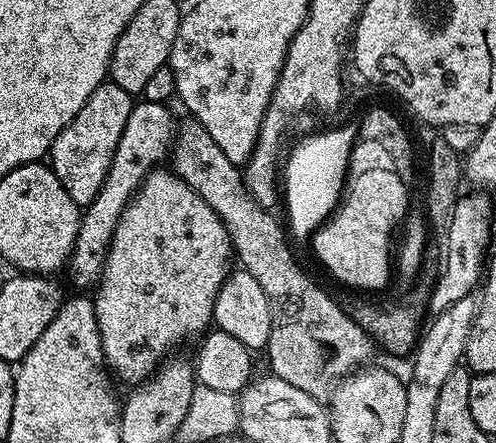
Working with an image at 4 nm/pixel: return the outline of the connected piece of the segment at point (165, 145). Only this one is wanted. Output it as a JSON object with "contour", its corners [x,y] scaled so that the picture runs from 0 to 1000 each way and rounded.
{"contour":[[[272,228],[266,253],[258,253],[258,280],[250,280],[250,298],[242,298],[242,325],[234,325],[234,343],[226,352],[226,370],[218,379],[218,397],[194,433],[194,451],[171,467],[165,503],[149,544],[149,564],[141,571],[137,612],[141,628],[159,646],[159,657],[173,659],[196,648],[206,625],[210,587],[222,564],[226,524],[242,497],[254,463],[262,458],[272,433],[286,420],[302,386],[325,377],[327,366],[345,354],[355,300],[355,264],[341,237],[325,230]]]}

